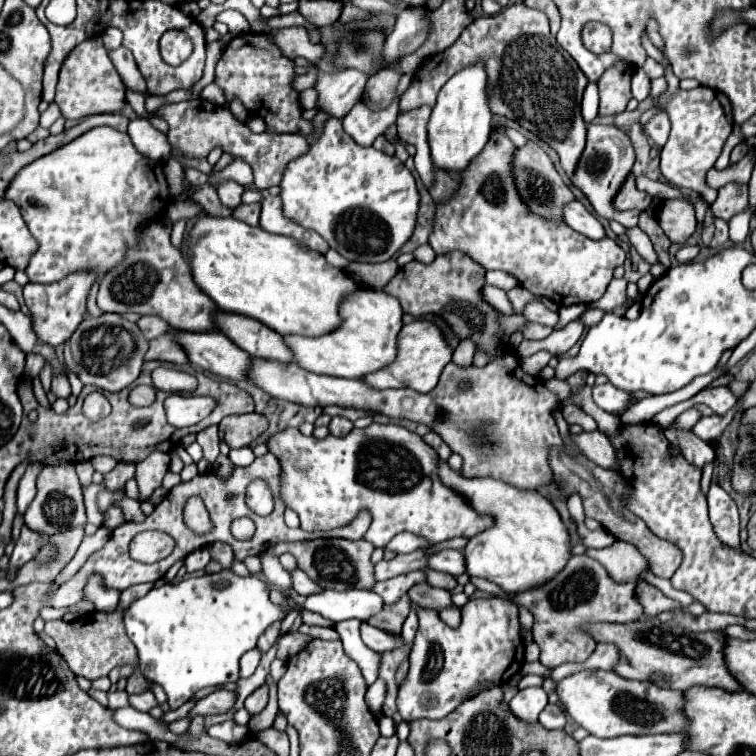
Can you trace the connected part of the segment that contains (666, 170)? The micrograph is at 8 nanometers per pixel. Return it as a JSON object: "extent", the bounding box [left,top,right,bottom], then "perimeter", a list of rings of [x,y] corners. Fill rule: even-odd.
{"extent":[661,82,733,204],"perimeter":[[[677,82],[677,90],[671,88],[671,98],[673,96],[679,98],[677,102],[681,106],[677,106],[677,112],[673,106],[671,106],[673,112],[667,112],[671,120],[671,136],[669,136],[669,142],[661,150],[661,174],[673,186],[695,190],[711,204],[717,198],[717,190],[705,186],[705,174],[717,162],[727,138],[733,132],[729,98],[725,98],[725,94],[709,86],[681,90],[679,82]]]}

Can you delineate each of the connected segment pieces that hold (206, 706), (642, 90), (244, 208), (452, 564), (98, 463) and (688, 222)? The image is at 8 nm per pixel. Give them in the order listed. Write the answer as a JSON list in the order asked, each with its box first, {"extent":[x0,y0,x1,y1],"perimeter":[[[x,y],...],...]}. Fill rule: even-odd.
[{"extent":[189,690,237,716],"perimeter":[[[215,690],[213,694],[201,698],[197,702],[197,706],[191,710],[189,716],[215,716],[215,714],[223,714],[223,712],[229,712],[233,708],[237,700],[237,694],[235,692],[229,692],[229,690]]]},{"extent":[631,68,649,102],"perimeter":[[[641,68],[635,70],[631,78],[631,92],[633,92],[633,98],[637,98],[639,102],[649,96],[649,76]]]},{"extent":[233,204,261,226],"perimeter":[[[241,204],[233,210],[233,218],[241,220],[249,226],[259,226],[259,212],[261,212],[259,204]]]},{"extent":[429,550,465,576],"perimeter":[[[459,550],[429,552],[429,568],[447,572],[451,576],[461,576],[461,574],[465,574],[465,556]]]},{"extent":[91,456,118,474],"perimeter":[[[96,456],[91,459],[91,463],[95,466],[95,471],[101,472],[101,470],[103,470],[101,474],[107,474],[105,468],[111,468],[111,470],[113,470],[118,462],[110,456]]]},{"extent":[657,200,697,244],"perimeter":[[[667,200],[657,216],[657,222],[673,244],[683,244],[697,226],[695,210],[687,200]]]}]

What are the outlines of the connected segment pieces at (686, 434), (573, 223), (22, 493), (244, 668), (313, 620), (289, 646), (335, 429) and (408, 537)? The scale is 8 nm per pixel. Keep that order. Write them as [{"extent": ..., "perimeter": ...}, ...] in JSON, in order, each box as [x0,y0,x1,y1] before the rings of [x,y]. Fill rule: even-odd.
[{"extent":[665,428,715,468],"perimeter":[[[667,428],[665,436],[669,442],[677,442],[681,448],[681,454],[687,462],[691,462],[697,468],[705,468],[705,464],[715,460],[715,450],[711,444],[699,440],[697,436],[693,436],[689,430],[675,430],[675,428]]]},{"extent":[563,200,607,240],"perimeter":[[[577,200],[569,202],[563,208],[563,216],[565,216],[565,222],[573,230],[577,230],[579,234],[587,234],[587,238],[591,238],[591,240],[601,240],[601,238],[607,236],[603,224]]]},{"extent":[17,466,39,516],"perimeter":[[[29,466],[27,474],[21,478],[19,488],[17,488],[17,514],[23,516],[27,506],[31,504],[31,500],[35,498],[35,482],[37,482],[37,474],[39,468],[37,466]]]},{"extent":[241,648,261,678],"perimeter":[[[253,648],[249,650],[243,658],[241,658],[241,678],[247,678],[255,672],[255,668],[259,666],[259,660],[261,660],[261,650],[259,648]]]},{"extent":[301,610,335,626],"perimeter":[[[301,610],[301,620],[303,620],[303,624],[309,624],[309,626],[321,626],[321,622],[323,622],[323,626],[335,626],[331,620],[327,620],[327,618],[323,618],[321,614],[317,614],[317,612],[311,612],[311,610]]]},{"extent":[277,634,313,660],"perimeter":[[[285,634],[281,640],[279,640],[279,650],[277,650],[277,658],[281,660],[289,660],[293,654],[297,654],[301,648],[305,648],[313,638],[311,636],[305,636],[305,634]]]},{"extent":[329,416,353,436],"perimeter":[[[333,416],[331,424],[329,424],[329,430],[333,436],[345,436],[353,430],[353,422],[345,416]]]},{"extent":[385,532,431,554],"perimeter":[[[401,532],[401,534],[397,534],[387,546],[385,546],[385,550],[391,550],[391,552],[397,552],[397,554],[407,554],[407,552],[413,552],[413,550],[417,550],[419,546],[431,546],[427,540],[423,540],[423,538],[419,538],[419,536],[415,536],[415,534],[409,534],[409,532]]]}]

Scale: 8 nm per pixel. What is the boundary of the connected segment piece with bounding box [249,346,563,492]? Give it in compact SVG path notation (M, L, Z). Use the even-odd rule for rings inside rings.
M511 346L499 350L483 368L457 366L455 362L447 364L439 384L427 394L409 388L373 390L361 380L329 378L301 370L297 364L281 364L261 358L253 358L249 378L273 398L303 406L335 404L423 424L439 434L451 452L463 458L463 478L495 478L517 490L533 492L555 482L549 466L549 450L563 444L553 416L561 402L539 378L521 370L519 356ZM455 380L471 380L473 386L467 392L455 392Z

